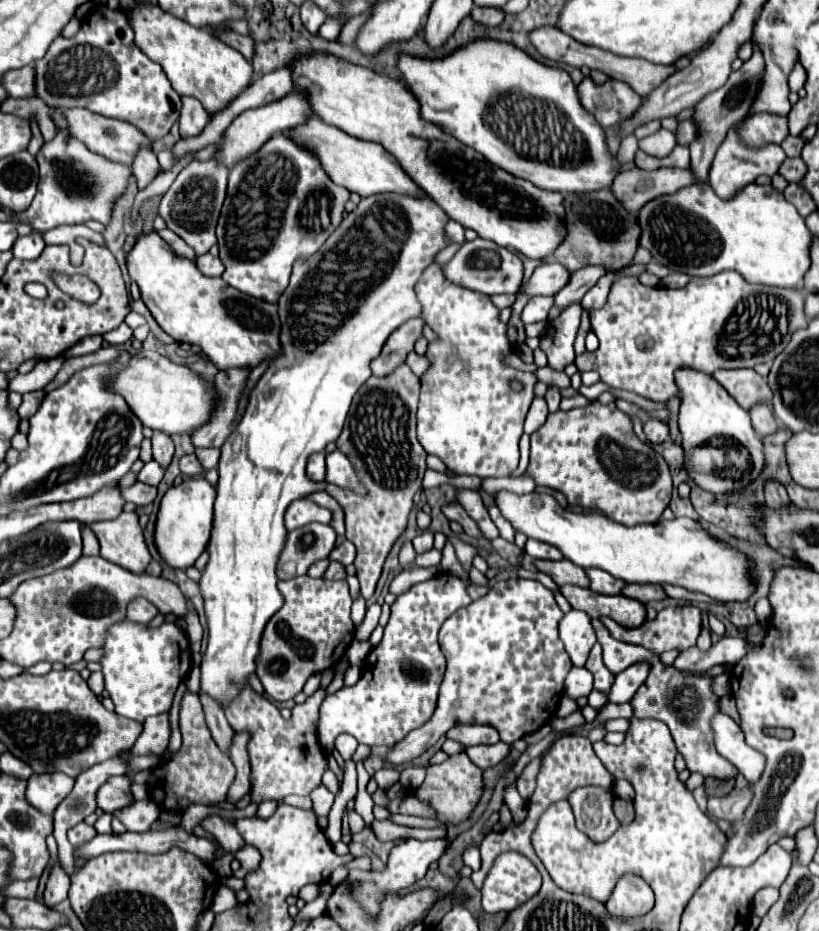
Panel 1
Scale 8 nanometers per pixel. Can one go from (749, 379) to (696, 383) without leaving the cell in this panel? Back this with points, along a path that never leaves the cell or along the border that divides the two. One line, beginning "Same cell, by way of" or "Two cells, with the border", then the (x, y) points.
Two cells, with the border (712, 376), (739, 403), (739, 406), (741, 406), (741, 408), (744, 408), (745, 410), (749, 411)

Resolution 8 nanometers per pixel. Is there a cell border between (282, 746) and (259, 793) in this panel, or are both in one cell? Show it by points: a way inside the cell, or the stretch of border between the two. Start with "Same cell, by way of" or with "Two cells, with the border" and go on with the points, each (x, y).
Same cell, by way of (266, 769)

